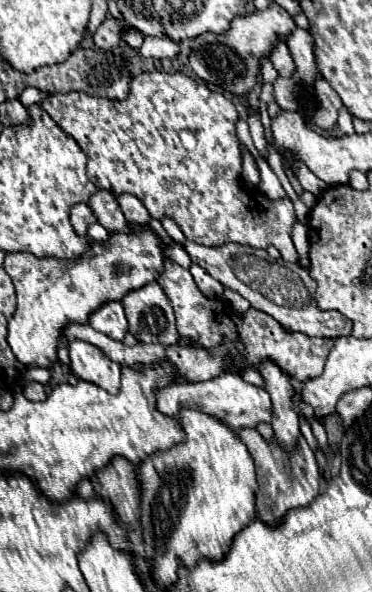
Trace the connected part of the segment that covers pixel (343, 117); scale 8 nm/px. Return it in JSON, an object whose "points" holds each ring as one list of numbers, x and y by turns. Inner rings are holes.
{"points":[[342,107,340,113,338,113,338,127,340,127,340,131,346,133,346,135,352,135,352,133,354,133,354,127,352,127,352,115,350,115,350,111,348,111,346,107]]}

